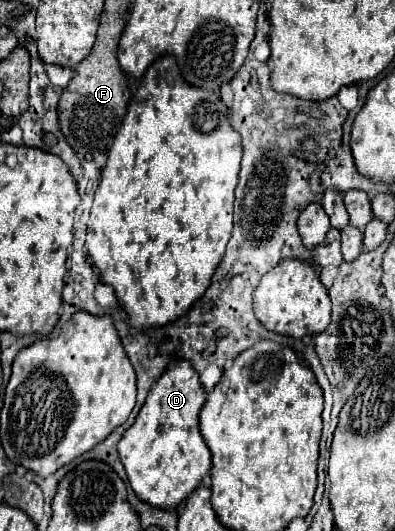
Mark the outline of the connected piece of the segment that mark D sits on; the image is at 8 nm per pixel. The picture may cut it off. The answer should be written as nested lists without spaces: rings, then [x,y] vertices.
[[[175,360],[175,364],[171,364],[171,368],[167,368],[167,372],[163,372],[163,376],[151,386],[135,424],[119,440],[119,458],[125,466],[129,484],[143,502],[157,508],[175,508],[201,484],[203,476],[211,470],[211,452],[199,434],[199,410],[205,404],[205,396],[205,388],[195,368],[187,364],[187,360]]]

